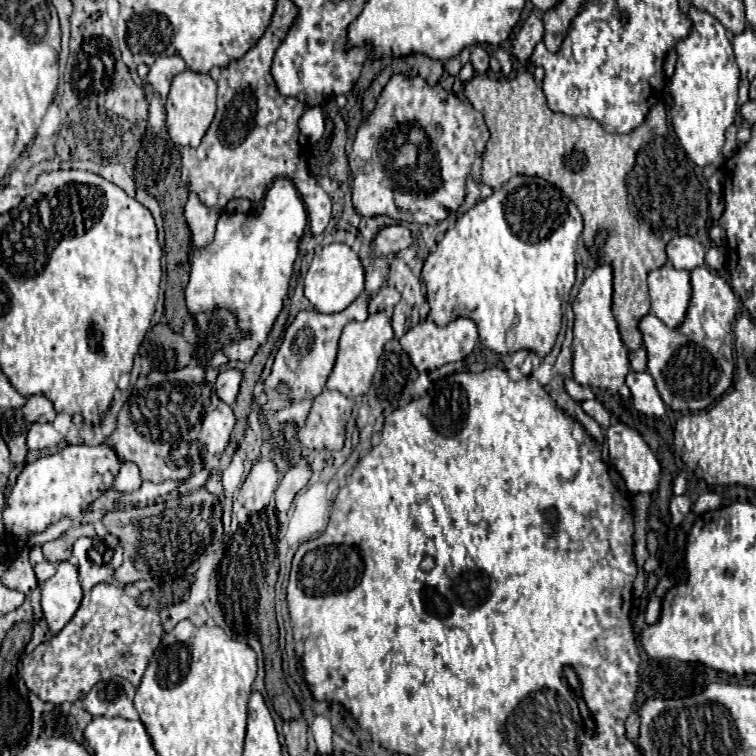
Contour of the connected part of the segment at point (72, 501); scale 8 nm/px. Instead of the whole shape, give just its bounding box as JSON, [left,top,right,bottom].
[4,445,122,555]

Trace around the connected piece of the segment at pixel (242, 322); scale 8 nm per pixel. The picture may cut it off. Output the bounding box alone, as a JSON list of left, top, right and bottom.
[184,177,308,363]

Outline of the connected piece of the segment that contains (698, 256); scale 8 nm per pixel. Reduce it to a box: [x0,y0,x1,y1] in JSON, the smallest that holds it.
[666,235,704,271]

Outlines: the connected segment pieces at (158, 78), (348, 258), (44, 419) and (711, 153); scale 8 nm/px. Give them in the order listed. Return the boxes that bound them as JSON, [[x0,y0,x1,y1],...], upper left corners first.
[[148,55,186,101],[304,243,364,313],[22,395,56,423],[668,7,738,168]]

